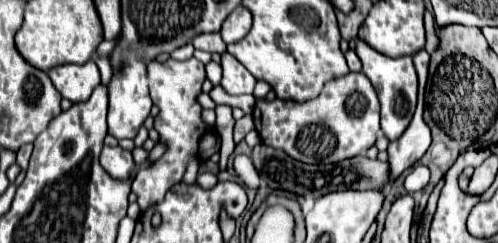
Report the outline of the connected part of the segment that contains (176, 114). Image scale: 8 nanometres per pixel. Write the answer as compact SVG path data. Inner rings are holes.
M169 59L165 63L151 61L147 65L147 77L149 77L149 91L153 105L159 107L159 115L155 117L155 129L159 131L161 141L169 145L169 149L159 161L155 161L147 169L141 169L133 179L131 191L137 195L141 211L157 203L161 197L165 197L171 185L181 181L189 155L197 153L201 135L209 131L209 125L201 121L201 105L197 103L197 95L201 93L201 83L205 81L205 65L201 61L197 59L187 59L187 61Z

